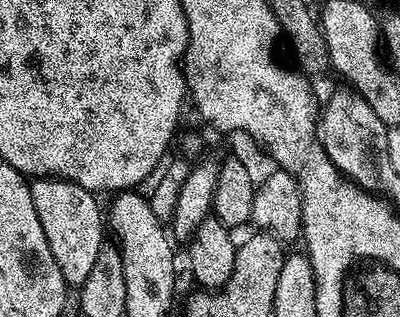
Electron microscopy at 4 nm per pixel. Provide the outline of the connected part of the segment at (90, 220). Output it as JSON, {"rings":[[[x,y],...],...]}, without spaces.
{"rings":[[[37,176],[29,183],[28,189],[34,198],[34,210],[38,213],[38,222],[42,222],[42,234],[46,234],[50,254],[54,254],[58,270],[62,270],[62,278],[70,286],[84,284],[90,269],[94,266],[94,261],[98,259],[100,247],[106,242],[106,220],[102,215],[102,204],[100,208],[99,202],[96,201],[99,199],[82,186],[69,180],[59,180],[56,176]]]}

